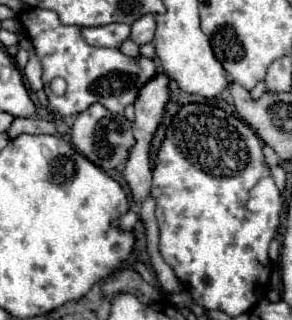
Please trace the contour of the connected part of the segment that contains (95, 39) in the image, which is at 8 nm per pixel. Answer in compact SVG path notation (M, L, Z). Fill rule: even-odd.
M111 23L103 27L93 27L93 29L83 29L83 37L89 45L95 47L113 47L119 49L125 39L129 39L131 27L125 23Z

